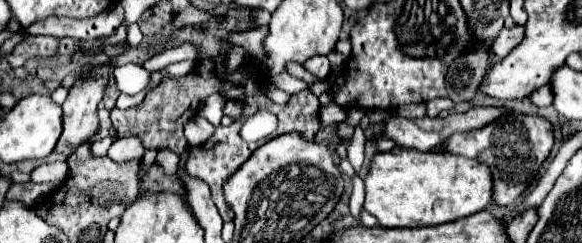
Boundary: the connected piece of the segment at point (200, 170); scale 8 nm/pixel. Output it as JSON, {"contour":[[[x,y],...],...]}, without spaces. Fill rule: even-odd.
{"contour":[[[234,121],[230,127],[218,127],[214,137],[202,145],[202,147],[193,146],[192,153],[190,153],[190,159],[186,163],[186,169],[192,177],[200,177],[202,181],[205,181],[211,190],[212,199],[220,211],[220,217],[224,221],[232,221],[232,209],[228,209],[228,203],[224,201],[224,193],[222,193],[222,185],[224,185],[224,177],[230,177],[260,145],[258,141],[256,143],[246,143],[242,141],[240,137],[240,127],[242,127],[244,121]],[[230,153],[230,155],[228,155]]]}

